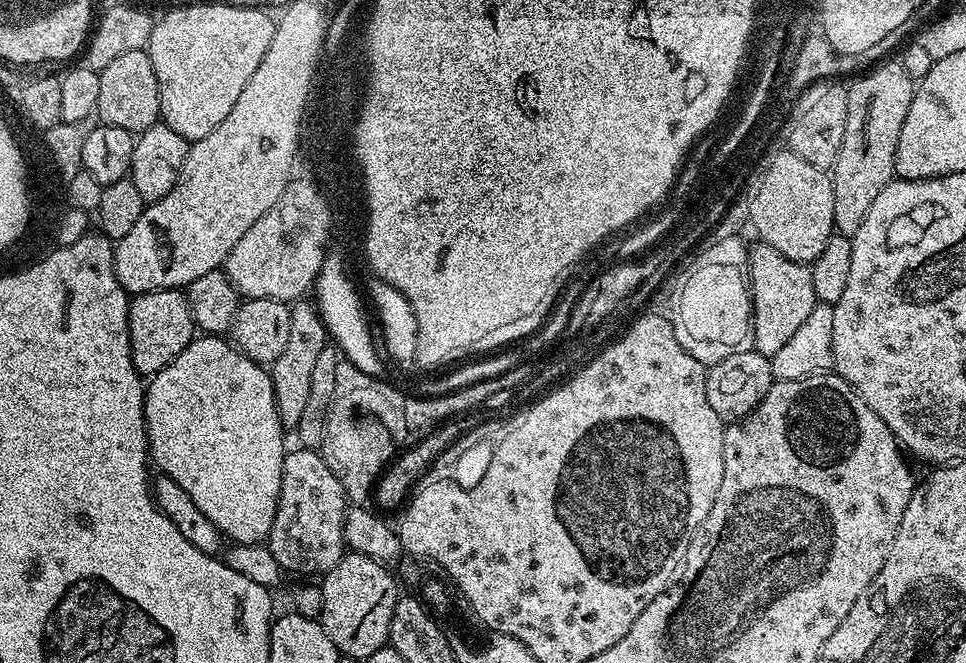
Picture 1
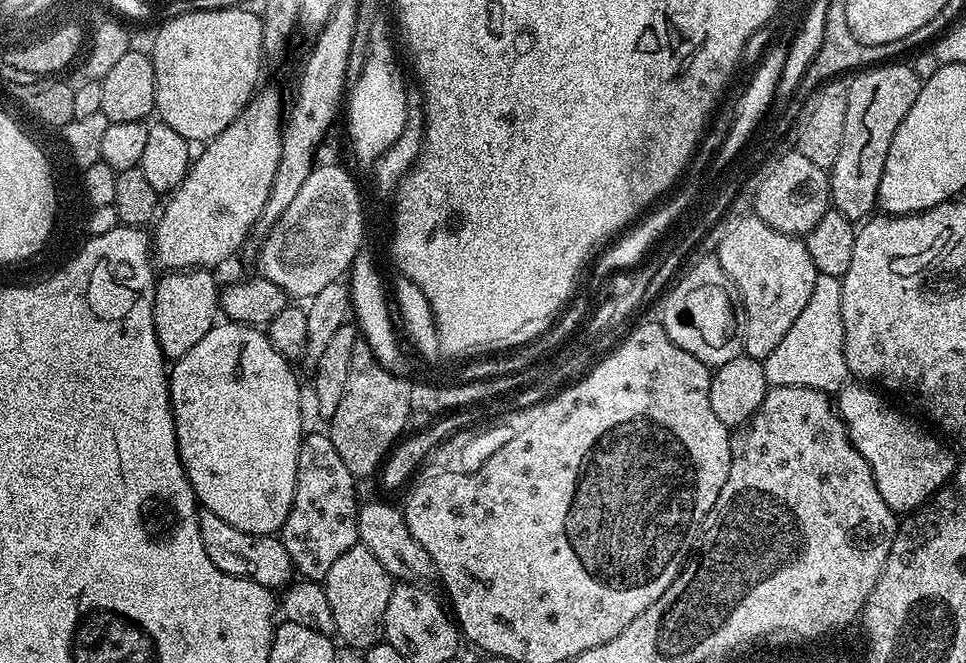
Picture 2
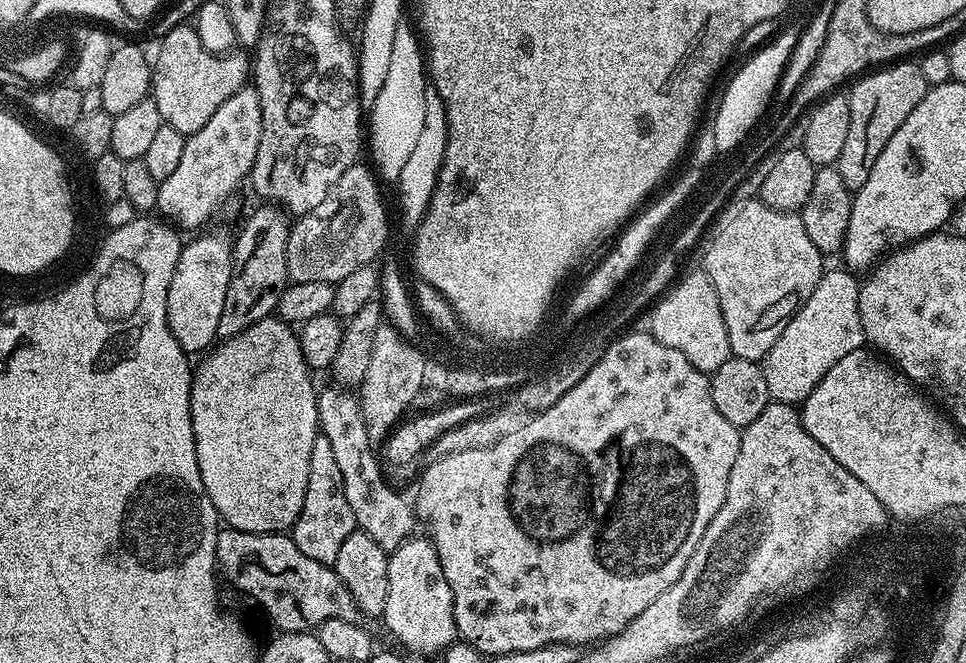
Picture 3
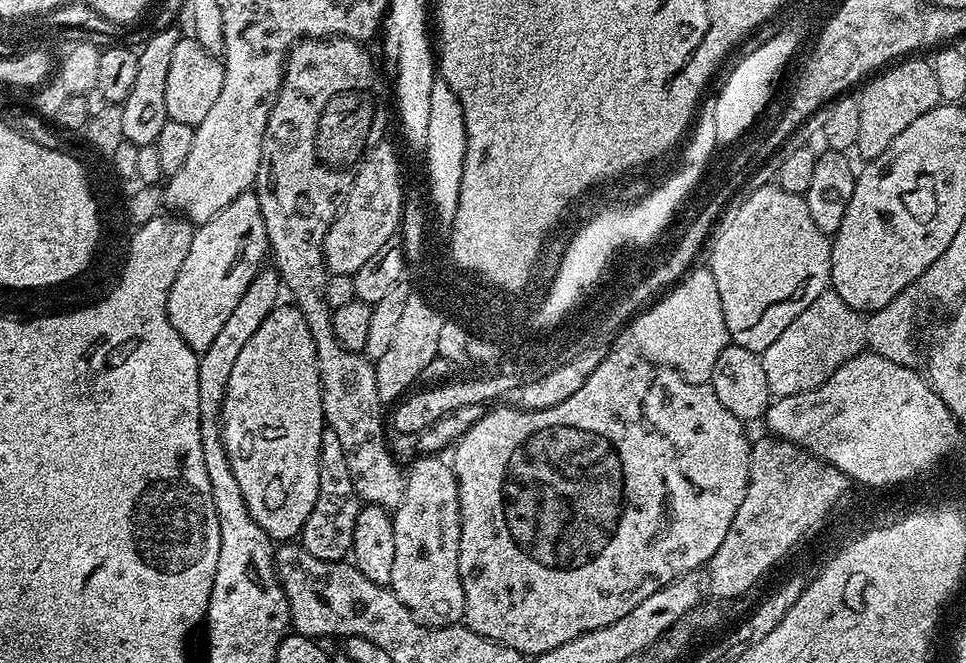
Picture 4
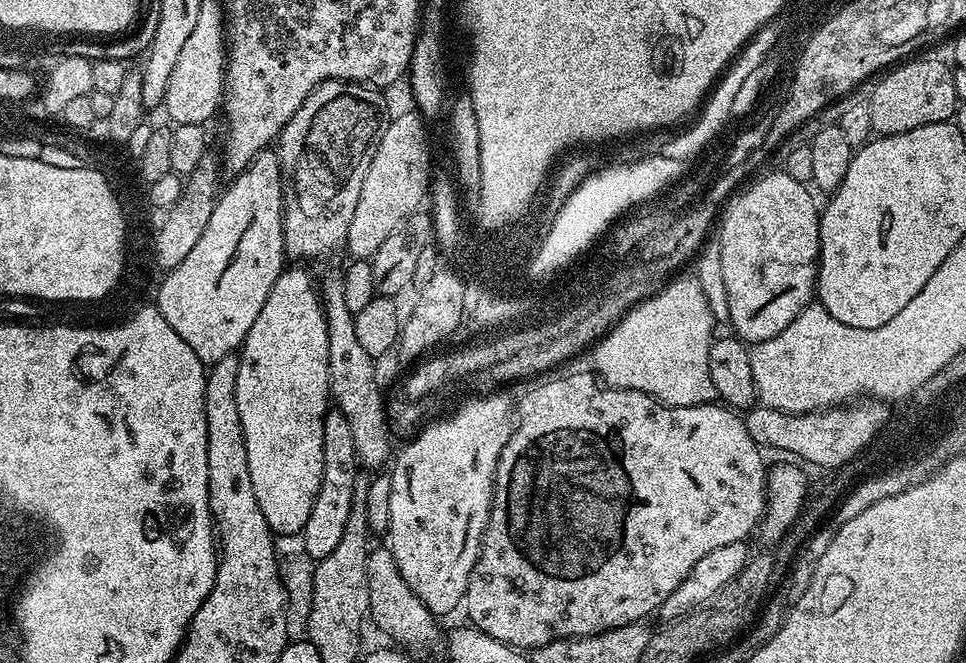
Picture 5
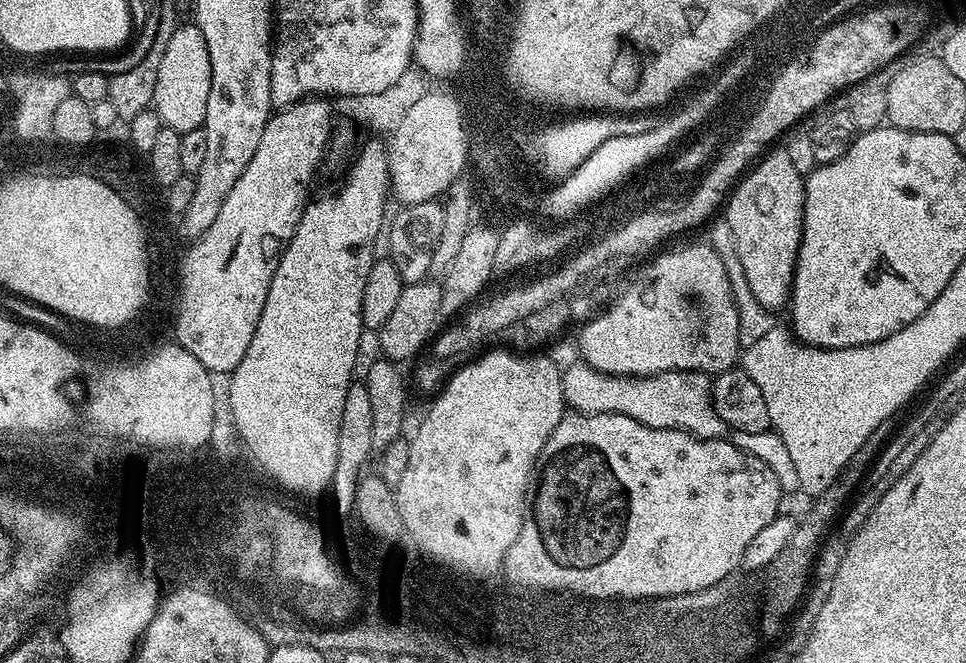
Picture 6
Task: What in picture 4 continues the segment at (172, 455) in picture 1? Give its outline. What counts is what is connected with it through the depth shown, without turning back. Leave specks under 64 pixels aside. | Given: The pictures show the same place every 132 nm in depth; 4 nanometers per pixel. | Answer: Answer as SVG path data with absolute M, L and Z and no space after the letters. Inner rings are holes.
M281 303L268 315L266 322L262 322L262 326L254 330L250 342L246 342L246 346L238 354L238 359L234 362L234 370L230 373L230 382L226 385L226 396L220 415L220 429L226 446L226 459L230 462L230 470L234 472L234 478L238 480L242 498L246 500L246 506L254 522L258 522L258 526L266 530L266 534L273 542L295 541L304 528L306 518L310 518L310 510L314 510L314 498L318 498L318 458L322 446L322 434L326 427L320 393L320 371L316 365L316 343L310 334L310 326L306 326L306 318L302 318L300 309L287 303Z

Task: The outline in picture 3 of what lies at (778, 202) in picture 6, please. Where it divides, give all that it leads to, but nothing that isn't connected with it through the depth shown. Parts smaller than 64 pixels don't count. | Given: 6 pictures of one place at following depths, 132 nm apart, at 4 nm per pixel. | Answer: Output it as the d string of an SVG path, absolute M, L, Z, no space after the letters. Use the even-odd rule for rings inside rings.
M759 198L729 203L715 221L716 237L704 252L702 270L714 282L718 302L722 306L722 318L726 322L726 334L730 338L732 356L743 360L763 361L764 355L778 342L778 334L786 330L786 322L814 294L814 286L826 270L825 253L810 242L802 218L794 212L772 208Z

